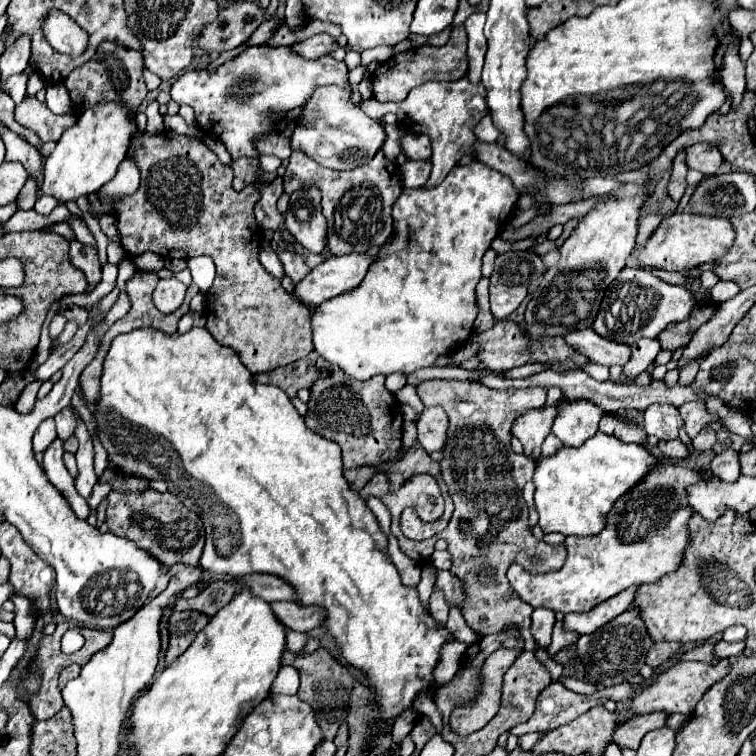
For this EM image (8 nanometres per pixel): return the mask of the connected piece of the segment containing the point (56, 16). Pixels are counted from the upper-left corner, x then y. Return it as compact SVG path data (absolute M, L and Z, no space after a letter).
M49 12L43 24L43 32L57 52L63 52L67 56L79 56L85 50L85 32L81 32L81 28L73 20L69 20L69 16L63 16L63 12Z

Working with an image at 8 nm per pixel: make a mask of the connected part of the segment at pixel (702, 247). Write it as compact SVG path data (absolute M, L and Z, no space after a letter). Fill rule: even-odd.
M677 212L661 220L659 228L649 236L643 250L637 256L639 268L659 268L659 270L673 270L685 272L697 268L705 262L713 262L729 250L733 244L733 226L725 218L711 218L691 212Z

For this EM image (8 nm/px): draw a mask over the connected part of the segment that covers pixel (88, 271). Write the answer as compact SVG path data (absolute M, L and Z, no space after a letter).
M77 240L69 242L69 246L71 246L69 254L71 254L73 266L79 268L81 272L85 272L89 286L97 286L101 282L101 266L99 266L99 260L97 260L97 250L83 246Z

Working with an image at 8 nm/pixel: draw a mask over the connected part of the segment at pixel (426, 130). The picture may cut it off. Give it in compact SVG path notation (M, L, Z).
M465 76L457 82L435 82L433 80L433 82L421 84L421 86L413 88L403 102L377 102L377 100L369 98L369 100L361 102L361 110L369 118L375 118L375 120L379 120L387 112L393 112L397 116L399 126L403 126L407 132L429 136L429 140L433 144L433 160L431 160L433 168L431 168L431 176L423 188L433 188L445 180L449 170L463 156L469 156L469 144L473 144L473 140L477 138L473 134L473 128L487 114L487 110L483 110L483 114L479 110L473 110L469 106L469 100L473 96L485 96L485 88L483 88L483 84L473 86Z

